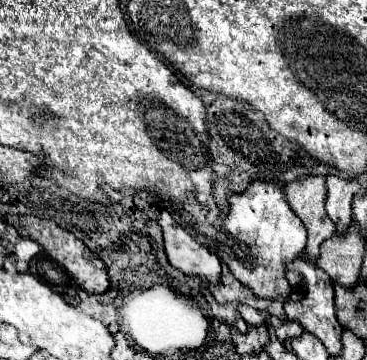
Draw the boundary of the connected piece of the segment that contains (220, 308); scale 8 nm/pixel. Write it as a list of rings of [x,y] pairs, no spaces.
[[[203,287],[201,291],[203,291],[205,299],[209,301],[209,305],[211,305],[211,309],[213,309],[213,315],[215,315],[219,321],[223,321],[223,323],[227,323],[227,325],[237,325],[237,323],[239,323],[239,313],[237,313],[237,309],[235,309],[233,303],[217,303],[207,287]]]

